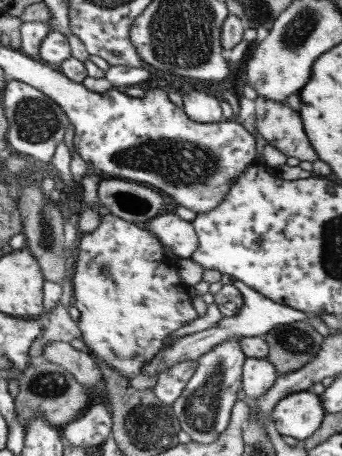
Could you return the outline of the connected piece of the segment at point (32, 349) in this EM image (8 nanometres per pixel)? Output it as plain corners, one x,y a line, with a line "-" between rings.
60,301
56,307
50,312
48,321
44,325
44,331
33,341
29,347
28,355
30,358
42,357
44,346
47,343
55,341
71,342
75,338
81,338
82,332
78,327
78,323
71,319
66,306

